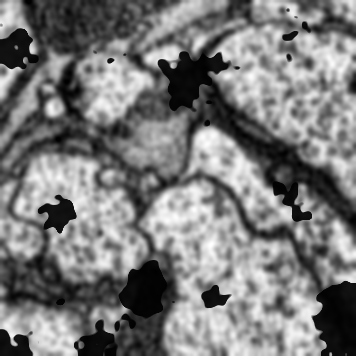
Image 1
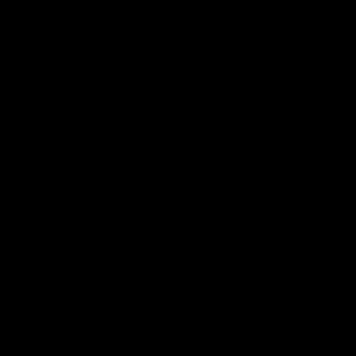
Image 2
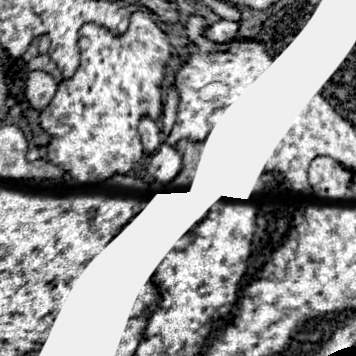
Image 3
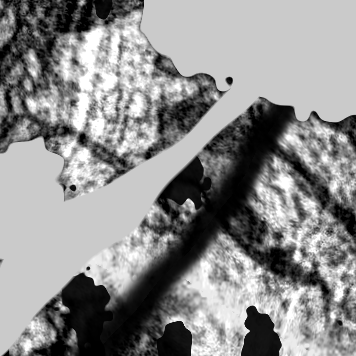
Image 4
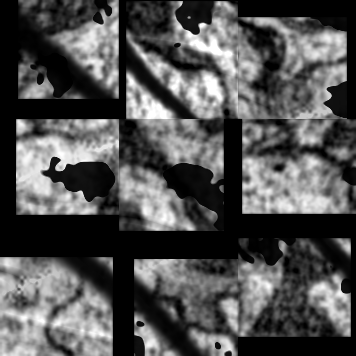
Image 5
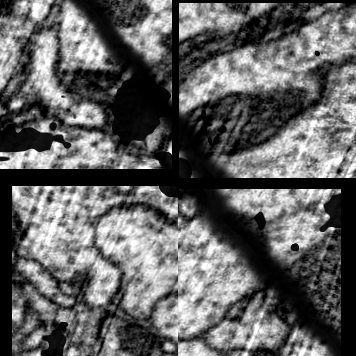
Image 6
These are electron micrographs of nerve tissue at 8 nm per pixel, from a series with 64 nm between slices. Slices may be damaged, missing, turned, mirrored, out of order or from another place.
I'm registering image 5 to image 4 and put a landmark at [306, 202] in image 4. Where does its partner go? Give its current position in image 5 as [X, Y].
[175, 211]

